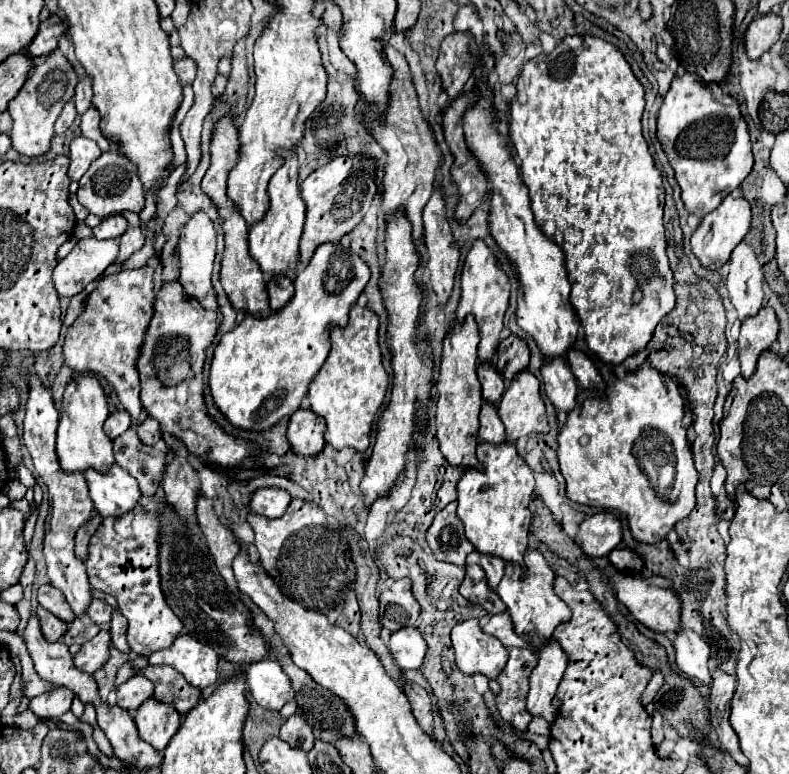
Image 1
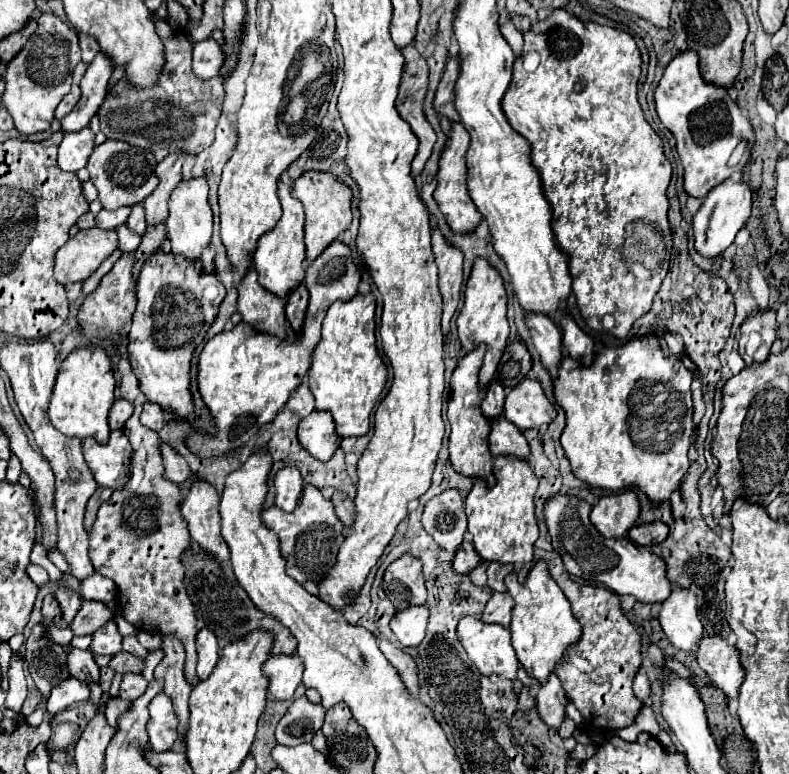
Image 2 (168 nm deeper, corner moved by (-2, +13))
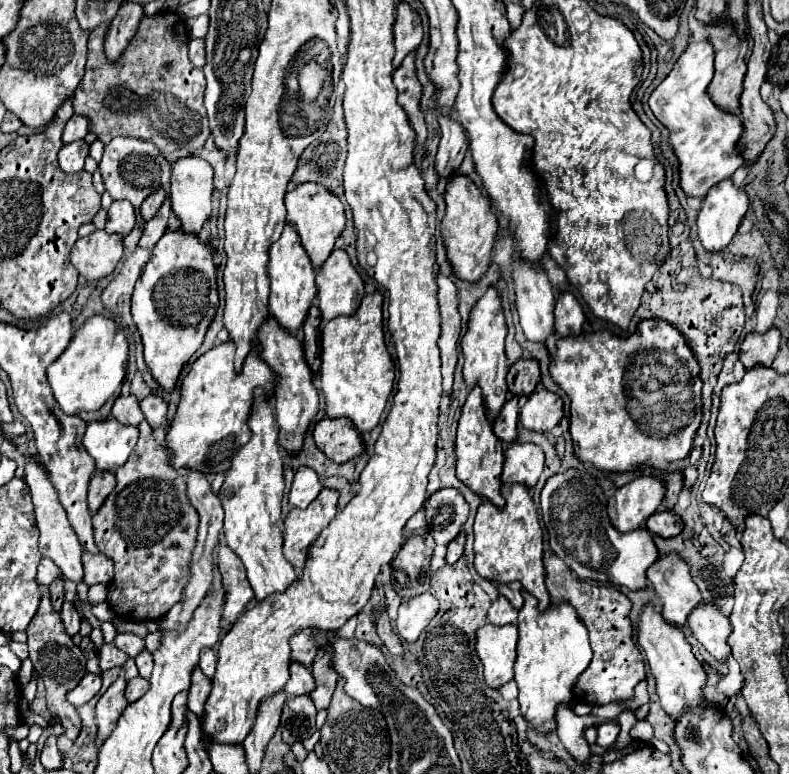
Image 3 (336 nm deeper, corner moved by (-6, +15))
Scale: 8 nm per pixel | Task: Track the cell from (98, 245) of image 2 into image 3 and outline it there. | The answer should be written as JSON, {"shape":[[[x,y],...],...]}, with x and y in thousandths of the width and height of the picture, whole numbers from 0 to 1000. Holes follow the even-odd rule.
{"shape":[[[120,297],[115,305],[100,307],[90,326],[90,339],[115,364],[138,357],[156,331],[156,305]]]}

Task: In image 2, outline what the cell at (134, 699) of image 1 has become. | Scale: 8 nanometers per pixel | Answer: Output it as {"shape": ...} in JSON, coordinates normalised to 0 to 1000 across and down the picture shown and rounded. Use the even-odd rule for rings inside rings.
{"shape":[[[158,871],[151,891],[153,904],[174,904],[186,891],[186,879],[179,871]]]}

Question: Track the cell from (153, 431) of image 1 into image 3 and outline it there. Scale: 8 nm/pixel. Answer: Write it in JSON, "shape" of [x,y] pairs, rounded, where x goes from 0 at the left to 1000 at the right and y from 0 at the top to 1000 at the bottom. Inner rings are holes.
{"shape":[[[196,509],[186,512],[179,517],[179,530],[184,535],[184,543],[194,550],[194,553],[202,553],[202,550],[209,550],[212,548],[212,519]]]}

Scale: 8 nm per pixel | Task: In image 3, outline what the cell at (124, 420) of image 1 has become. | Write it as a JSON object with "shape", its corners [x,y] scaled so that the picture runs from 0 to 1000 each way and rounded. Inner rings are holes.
{"shape":[[[169,509],[151,512],[146,517],[146,522],[143,522],[141,537],[146,543],[151,543],[153,548],[169,548],[169,550],[174,550],[174,548],[179,548],[184,543],[184,537],[181,537],[181,532],[176,527],[176,517]]]}

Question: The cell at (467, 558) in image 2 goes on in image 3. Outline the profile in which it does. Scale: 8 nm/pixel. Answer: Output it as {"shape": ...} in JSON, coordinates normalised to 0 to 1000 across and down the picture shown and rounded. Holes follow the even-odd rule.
{"shape":[[[582,687],[582,693],[567,703],[567,718],[564,718],[567,729],[577,729],[584,721],[587,705],[589,705],[589,687]]]}

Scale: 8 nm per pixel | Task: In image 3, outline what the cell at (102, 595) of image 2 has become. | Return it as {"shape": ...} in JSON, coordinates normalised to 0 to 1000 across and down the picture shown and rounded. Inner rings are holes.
{"shape":[[[105,711],[105,731],[108,731],[108,755],[125,755],[133,752],[138,755],[143,749],[143,726],[138,718],[125,716],[115,716],[110,711]]]}

